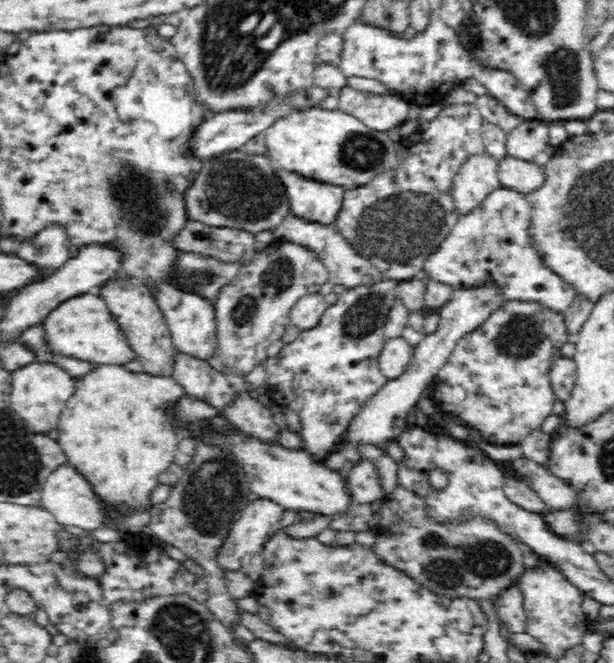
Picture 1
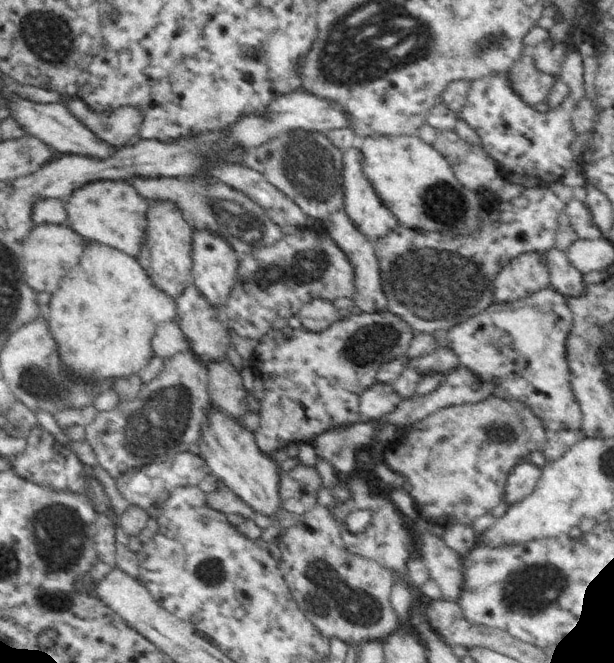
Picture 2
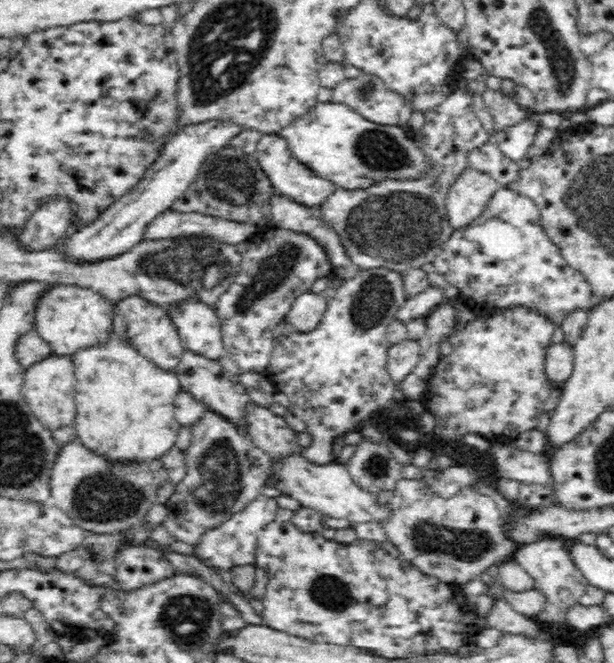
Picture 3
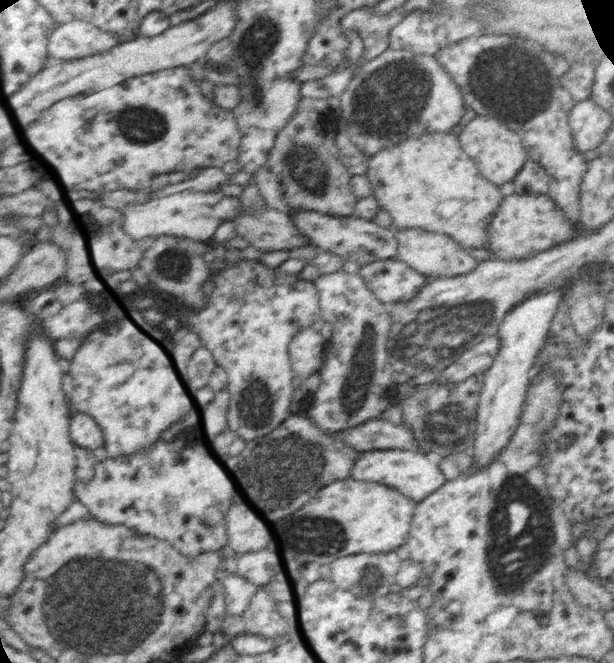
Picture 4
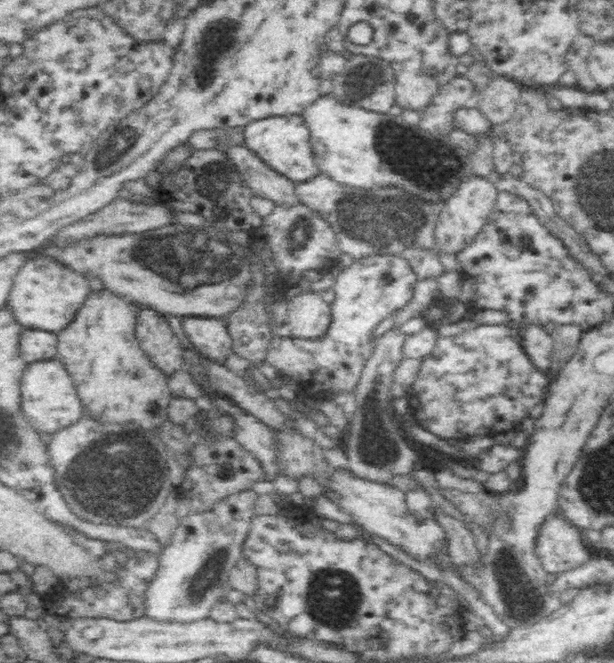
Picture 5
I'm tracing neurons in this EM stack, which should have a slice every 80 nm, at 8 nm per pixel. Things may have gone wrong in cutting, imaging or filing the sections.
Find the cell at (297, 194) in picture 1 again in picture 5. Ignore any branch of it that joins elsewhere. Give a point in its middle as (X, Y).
(284, 142)

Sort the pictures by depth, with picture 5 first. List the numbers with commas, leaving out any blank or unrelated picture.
5, 4, 3, 2, 1

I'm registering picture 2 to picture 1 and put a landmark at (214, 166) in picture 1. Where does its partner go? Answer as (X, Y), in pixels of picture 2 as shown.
(298, 137)

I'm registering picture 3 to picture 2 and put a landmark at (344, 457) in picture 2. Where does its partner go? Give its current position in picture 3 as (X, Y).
(396, 427)

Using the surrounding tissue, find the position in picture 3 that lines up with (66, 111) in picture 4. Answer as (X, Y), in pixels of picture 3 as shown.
(387, 644)

